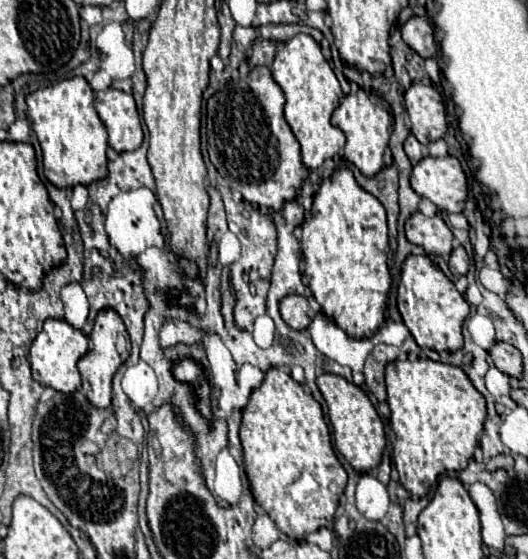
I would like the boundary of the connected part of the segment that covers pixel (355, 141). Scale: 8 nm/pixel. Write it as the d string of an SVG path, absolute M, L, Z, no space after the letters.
M359 90L357 94L349 94L343 98L339 108L331 116L331 124L337 126L345 134L345 150L343 156L355 164L363 176L373 178L383 168L383 152L387 148L389 136L391 136L391 116L387 110L387 104L383 98L375 94L367 94Z

